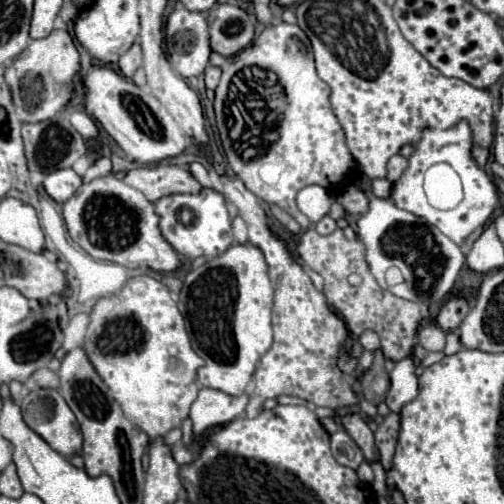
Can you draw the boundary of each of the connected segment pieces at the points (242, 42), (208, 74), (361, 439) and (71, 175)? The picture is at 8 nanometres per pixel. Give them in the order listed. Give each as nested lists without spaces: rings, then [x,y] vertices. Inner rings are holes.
[[[215,5],[207,17],[211,49],[231,57],[253,41],[255,27],[247,11],[237,5]]]
[[[207,65],[207,69],[205,69],[205,85],[207,85],[207,89],[215,89],[219,79],[221,79],[221,69],[213,67],[213,65]]]
[[[345,415],[343,419],[343,427],[345,431],[353,437],[353,441],[359,445],[359,449],[363,451],[365,459],[369,463],[373,461],[379,461],[379,451],[375,447],[375,441],[373,441],[373,433],[371,429],[367,427],[367,423],[359,417],[359,415]]]
[[[73,169],[53,171],[43,181],[47,195],[57,203],[65,203],[79,189],[79,185],[81,185],[81,177]]]

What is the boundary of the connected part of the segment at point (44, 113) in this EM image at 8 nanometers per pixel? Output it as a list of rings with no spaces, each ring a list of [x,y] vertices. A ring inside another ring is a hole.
[[[59,13],[53,21],[51,35],[43,39],[31,39],[29,27],[29,47],[5,71],[5,81],[11,89],[15,113],[21,123],[47,121],[57,115],[71,99],[71,81],[73,75],[79,71],[79,53],[73,45],[67,25],[57,27],[57,19],[61,19]]]

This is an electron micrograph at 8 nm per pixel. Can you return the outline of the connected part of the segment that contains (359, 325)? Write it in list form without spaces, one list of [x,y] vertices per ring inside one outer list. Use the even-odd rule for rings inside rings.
[[[307,229],[301,235],[301,243],[297,245],[299,257],[325,279],[325,297],[327,303],[335,307],[341,319],[345,319],[349,331],[359,337],[363,331],[373,329],[381,337],[381,347],[387,359],[401,361],[409,355],[409,351],[417,345],[417,325],[421,319],[429,317],[429,305],[413,303],[393,293],[381,289],[375,277],[369,273],[369,265],[365,261],[365,247],[361,241],[345,239],[341,229],[335,229],[331,235],[319,235],[315,229]],[[349,275],[361,275],[361,285],[351,285]]]

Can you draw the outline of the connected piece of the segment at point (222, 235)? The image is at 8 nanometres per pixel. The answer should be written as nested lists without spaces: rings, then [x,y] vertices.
[[[203,187],[201,193],[173,193],[155,201],[155,213],[159,215],[159,229],[169,245],[183,257],[217,257],[233,243],[231,217],[225,205],[225,197],[215,189]]]

